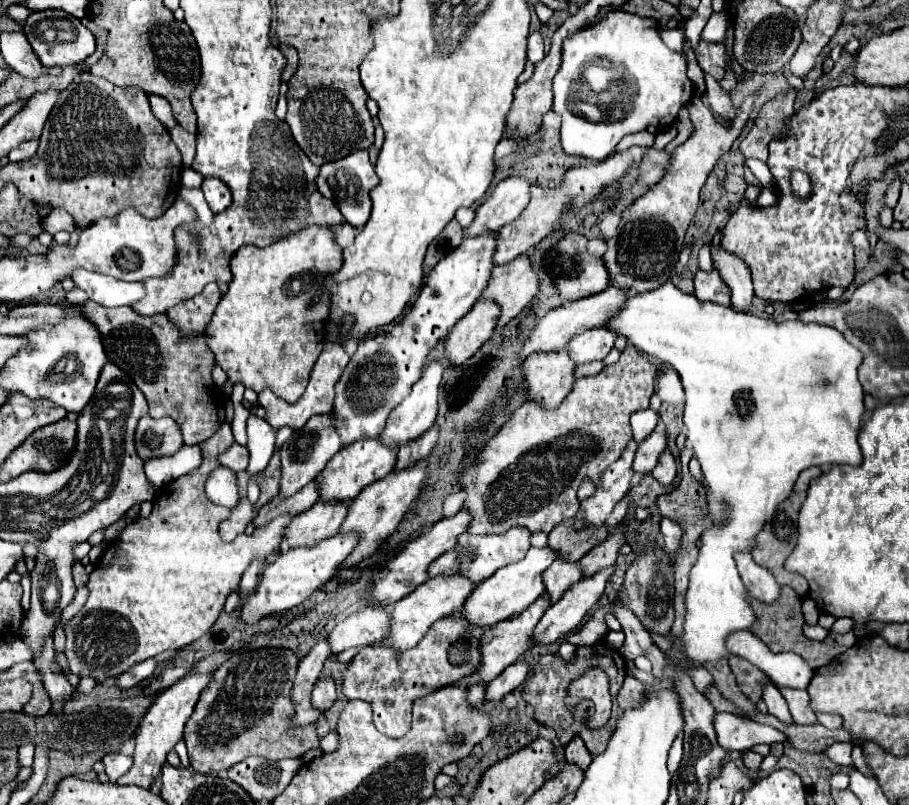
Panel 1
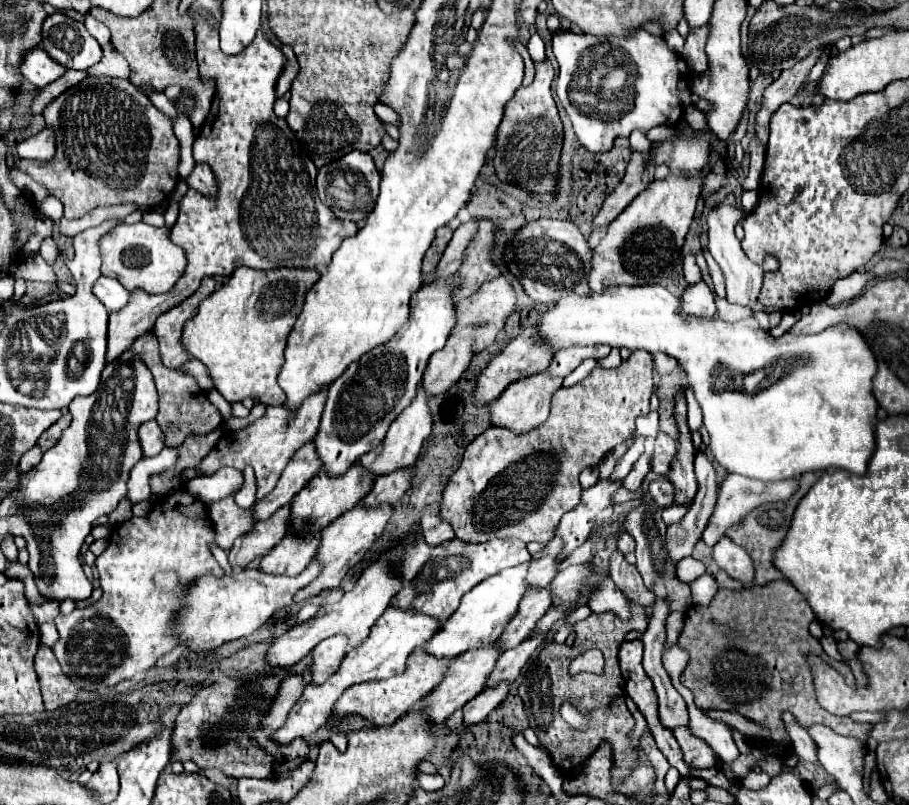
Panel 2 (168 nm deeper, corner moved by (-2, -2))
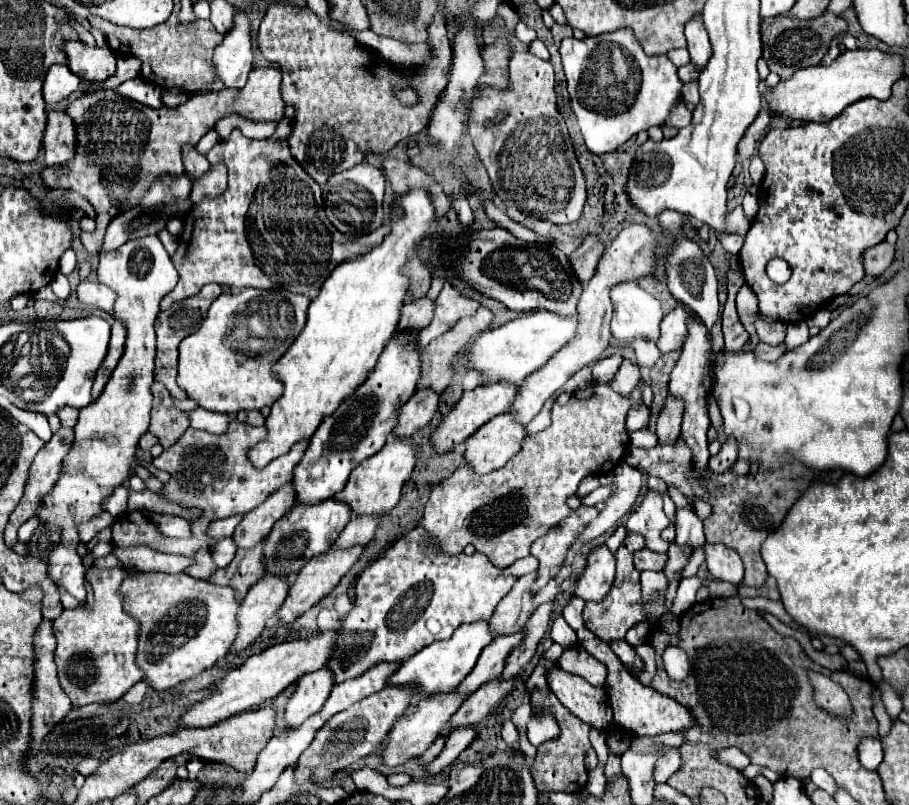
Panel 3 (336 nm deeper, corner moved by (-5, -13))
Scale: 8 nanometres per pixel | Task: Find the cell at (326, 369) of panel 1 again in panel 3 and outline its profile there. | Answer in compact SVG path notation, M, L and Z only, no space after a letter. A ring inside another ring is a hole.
M236 418L230 420L228 430L224 434L210 434L204 430L188 428L178 442L174 442L168 450L164 450L158 458L152 460L152 464L158 470L168 472L172 478L164 484L164 488L158 492L166 502L178 504L182 508L198 508L202 514L196 520L190 520L192 536L188 540L180 538L158 538L150 548L164 554L182 554L182 556L194 556L200 550L210 550L210 536L208 528L214 520L230 518L236 514L246 514L260 506L272 492L276 492L280 486L290 482L292 470L296 460L302 458L308 442L298 442L288 454L278 456L272 460L264 470L252 468L248 462L248 448L254 446L266 438L264 426L250 426L244 422L238 422Z

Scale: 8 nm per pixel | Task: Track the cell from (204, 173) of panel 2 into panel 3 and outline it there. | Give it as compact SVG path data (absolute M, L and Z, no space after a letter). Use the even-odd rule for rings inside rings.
M184 144L182 150L184 150L184 154L182 154L184 168L186 168L188 174L194 176L194 180L196 180L198 176L202 176L202 174L210 168L210 162L206 160L204 154L200 154L200 152L196 150L196 146L188 146L188 144Z

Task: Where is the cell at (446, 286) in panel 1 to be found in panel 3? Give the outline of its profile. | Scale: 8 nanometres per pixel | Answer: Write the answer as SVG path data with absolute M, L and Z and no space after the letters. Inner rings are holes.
M400 334L388 342L378 358L376 368L368 374L366 382L356 388L356 392L346 398L338 410L328 416L316 434L312 436L302 460L296 464L292 474L292 486L296 494L296 504L314 504L332 498L348 482L348 474L366 458L382 450L392 428L400 406L416 390L420 378L420 350L412 346L412 336Z

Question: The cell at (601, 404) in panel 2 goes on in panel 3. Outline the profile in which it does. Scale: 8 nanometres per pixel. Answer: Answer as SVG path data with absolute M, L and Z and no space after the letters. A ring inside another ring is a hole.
M592 382L590 386L576 390L568 404L554 404L552 424L538 434L526 436L520 454L508 460L504 468L476 478L476 474L472 474L468 466L460 466L452 476L432 488L432 494L424 506L420 524L430 534L432 544L444 554L460 554L466 544L472 544L478 552L486 554L496 568L508 568L516 560L528 556L530 544L536 538L544 536L552 526L558 526L572 512L566 506L566 498L576 494L580 480L590 474L606 474L620 464L620 458L624 456L630 444L626 430L626 414L636 402L642 402L640 388L636 388L628 398L624 398L616 394L608 382Z

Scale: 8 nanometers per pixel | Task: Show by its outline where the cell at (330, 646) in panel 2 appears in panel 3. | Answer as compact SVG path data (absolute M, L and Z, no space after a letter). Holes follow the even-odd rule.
M326 668L304 674L298 680L296 692L290 696L286 704L286 712L284 712L286 730L298 728L306 718L320 712L324 702L328 700L328 694L332 692L332 686L334 686L332 672Z

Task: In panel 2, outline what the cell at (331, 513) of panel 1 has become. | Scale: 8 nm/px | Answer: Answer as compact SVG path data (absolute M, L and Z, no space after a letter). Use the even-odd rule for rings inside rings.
M315 533L311 537L285 535L263 557L261 571L297 575L297 571L303 571L315 559L319 545L321 545L321 533Z

